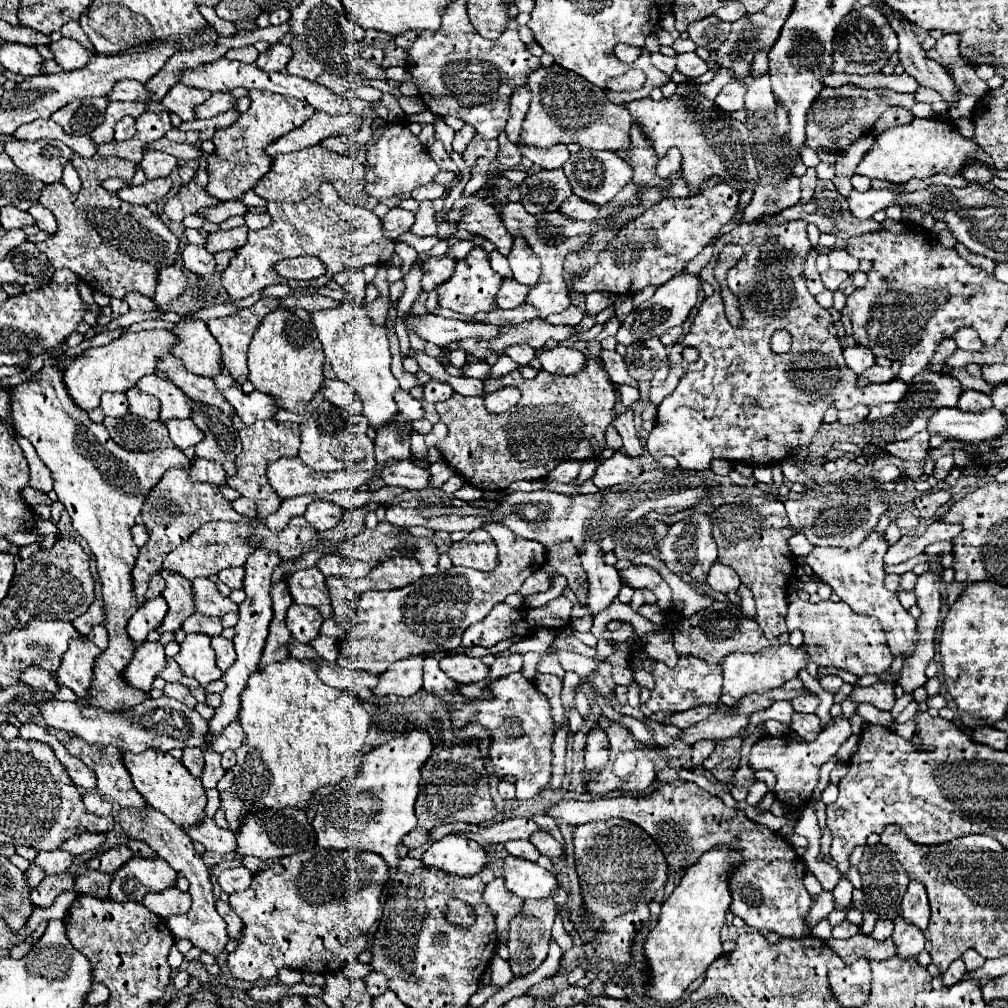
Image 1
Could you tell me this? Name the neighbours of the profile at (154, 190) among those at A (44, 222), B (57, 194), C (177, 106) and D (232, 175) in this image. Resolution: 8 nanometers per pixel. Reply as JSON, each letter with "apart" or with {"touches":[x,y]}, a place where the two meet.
{"A":"apart","B":{"touches":[129,202]},"C":"apart","D":"apart"}

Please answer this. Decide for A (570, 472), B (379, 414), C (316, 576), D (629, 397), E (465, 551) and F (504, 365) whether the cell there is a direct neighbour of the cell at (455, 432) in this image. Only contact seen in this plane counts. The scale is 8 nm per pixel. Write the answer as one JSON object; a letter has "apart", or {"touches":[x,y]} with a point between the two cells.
{"A":{"touches":[563,462]},"B":"apart","C":"apart","D":{"touches":[616,391]},"E":"apart","F":{"touches":[502,376]}}

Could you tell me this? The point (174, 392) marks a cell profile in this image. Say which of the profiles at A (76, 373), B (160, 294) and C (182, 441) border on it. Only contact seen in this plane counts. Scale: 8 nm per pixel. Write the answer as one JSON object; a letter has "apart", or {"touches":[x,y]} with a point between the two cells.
{"A":{"touches":[144,376]},"B":"apart","C":{"touches":[178,418]}}

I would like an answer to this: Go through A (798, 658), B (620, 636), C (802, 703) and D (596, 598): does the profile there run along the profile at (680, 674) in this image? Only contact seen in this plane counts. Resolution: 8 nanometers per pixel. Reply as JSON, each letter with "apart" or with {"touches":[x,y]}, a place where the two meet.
{"A":{"touches":[722,683]},"B":"apart","C":"apart","D":"apart"}

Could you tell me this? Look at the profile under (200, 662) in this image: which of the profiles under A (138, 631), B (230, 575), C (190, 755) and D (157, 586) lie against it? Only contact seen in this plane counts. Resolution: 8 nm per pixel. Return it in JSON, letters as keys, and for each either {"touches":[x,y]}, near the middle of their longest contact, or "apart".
{"A":"apart","B":"apart","C":"apart","D":"apart"}

